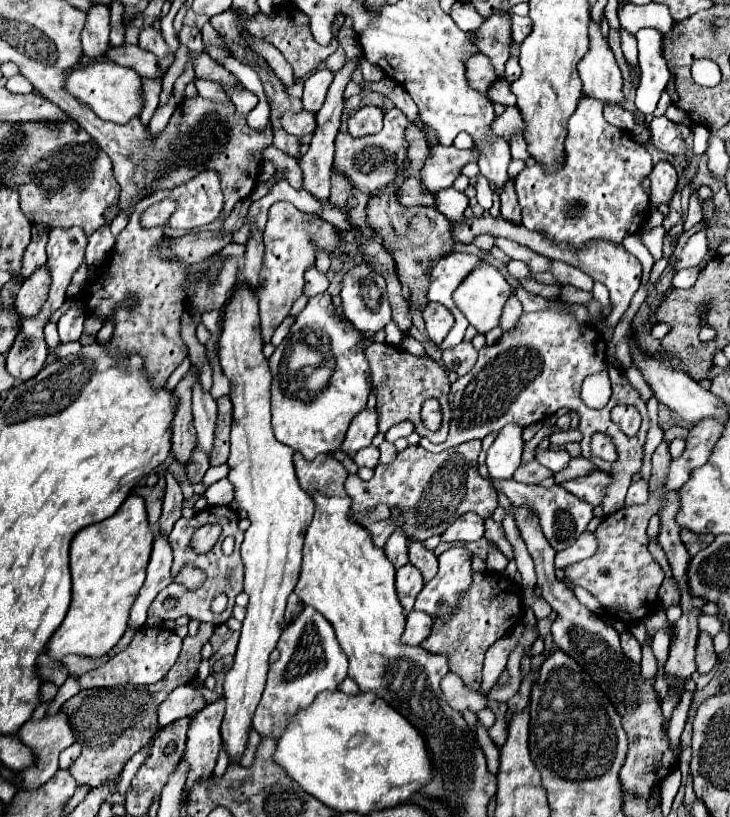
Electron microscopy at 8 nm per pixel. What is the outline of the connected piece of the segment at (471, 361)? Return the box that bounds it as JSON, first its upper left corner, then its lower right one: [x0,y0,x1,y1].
[443,342,477,376]

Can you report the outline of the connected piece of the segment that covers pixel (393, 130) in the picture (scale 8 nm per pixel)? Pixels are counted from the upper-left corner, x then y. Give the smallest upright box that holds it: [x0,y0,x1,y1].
[335,108,411,192]

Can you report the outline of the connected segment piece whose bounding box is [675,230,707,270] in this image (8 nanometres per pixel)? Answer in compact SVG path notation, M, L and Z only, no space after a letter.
M699 230L699 232L695 232L695 234L687 240L687 244L685 244L685 248L683 248L683 252L681 252L675 268L677 268L677 270L683 270L683 268L697 266L697 264L705 258L705 254L707 254L705 230Z

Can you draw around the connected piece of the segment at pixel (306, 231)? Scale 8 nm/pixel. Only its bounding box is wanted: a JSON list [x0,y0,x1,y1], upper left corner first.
[257,202,339,342]

